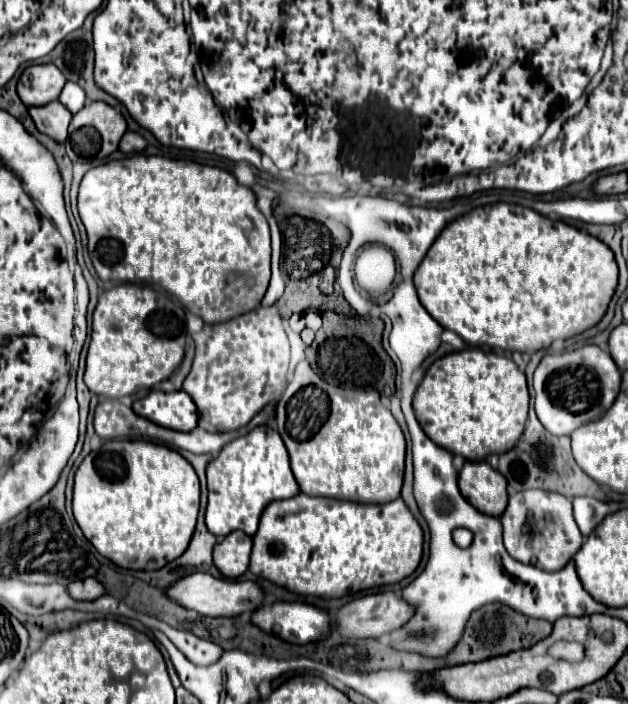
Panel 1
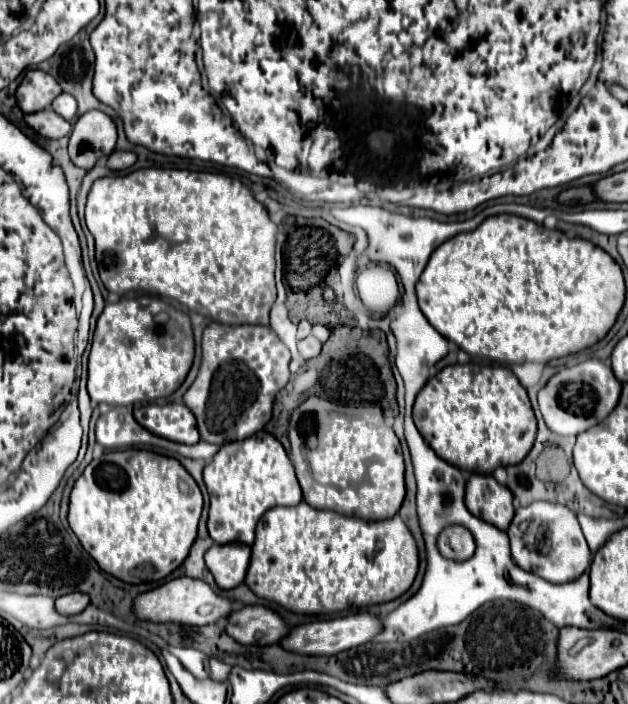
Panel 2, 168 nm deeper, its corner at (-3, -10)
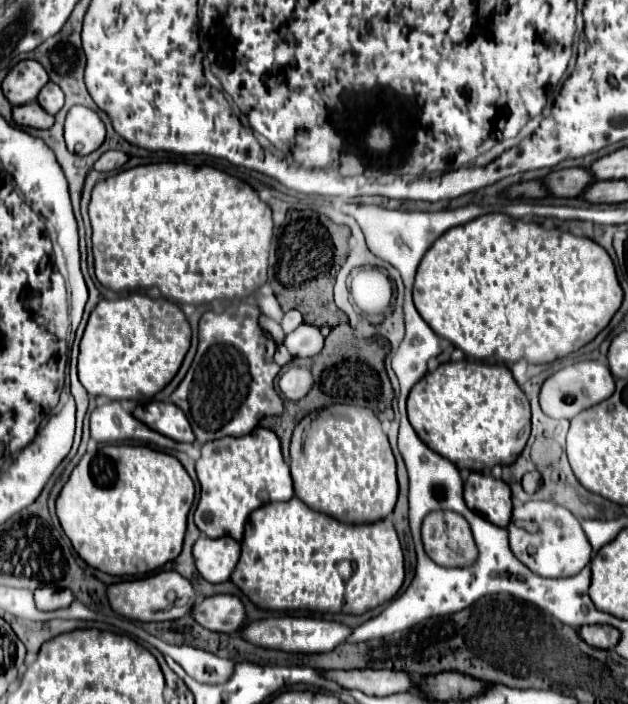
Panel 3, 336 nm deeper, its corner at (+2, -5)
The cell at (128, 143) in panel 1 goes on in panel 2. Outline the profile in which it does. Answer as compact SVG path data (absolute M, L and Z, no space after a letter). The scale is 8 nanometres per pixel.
M113 152L113 154L107 158L107 164L105 164L105 166L107 166L109 170L119 172L119 170L127 170L129 166L133 166L135 160L137 160L137 156L135 156L133 152Z

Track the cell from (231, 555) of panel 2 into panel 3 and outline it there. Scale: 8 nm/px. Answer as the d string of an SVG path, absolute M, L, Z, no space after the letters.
M200 537L194 545L194 561L200 575L210 583L224 583L230 579L240 559L240 543L232 537Z

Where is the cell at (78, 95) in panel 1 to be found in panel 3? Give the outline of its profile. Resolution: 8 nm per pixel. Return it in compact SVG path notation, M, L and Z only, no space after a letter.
M48 83L44 89L42 89L42 95L38 95L38 103L50 113L50 115L56 115L62 105L64 105L64 93L62 89L56 85L56 83Z

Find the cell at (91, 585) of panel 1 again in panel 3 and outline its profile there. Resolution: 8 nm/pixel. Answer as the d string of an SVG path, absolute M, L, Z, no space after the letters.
M40 587L34 591L34 601L40 611L56 611L56 609L66 609L74 601L74 593L70 589L50 589L50 587Z

